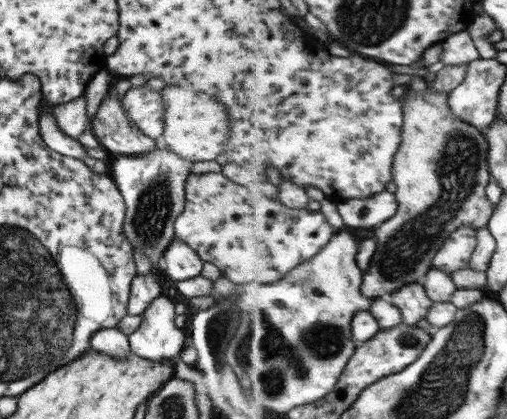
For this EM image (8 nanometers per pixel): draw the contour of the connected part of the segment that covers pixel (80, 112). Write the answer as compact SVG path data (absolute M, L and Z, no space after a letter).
M83 93L77 99L53 106L51 115L60 122L61 131L77 140L88 125L86 105Z

